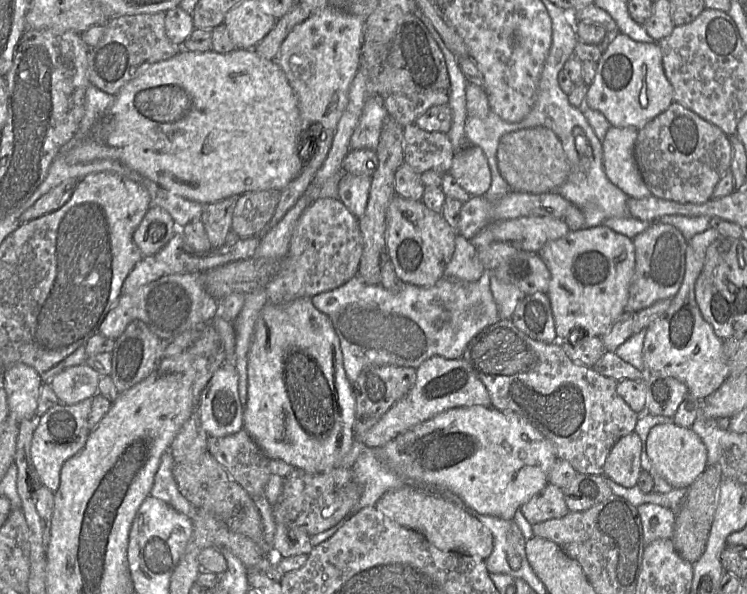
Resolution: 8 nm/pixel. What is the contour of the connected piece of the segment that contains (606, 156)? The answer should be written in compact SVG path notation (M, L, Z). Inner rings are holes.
M611 126L604 140L603 167L609 181L629 198L643 199L651 195L634 156L638 129Z

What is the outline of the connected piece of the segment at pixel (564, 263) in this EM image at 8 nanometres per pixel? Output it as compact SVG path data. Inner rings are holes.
M605 226L569 231L565 236L546 243L538 252L548 267L551 280L547 295L550 299L558 341L583 335L602 337L625 312L629 289L635 272L633 240Z

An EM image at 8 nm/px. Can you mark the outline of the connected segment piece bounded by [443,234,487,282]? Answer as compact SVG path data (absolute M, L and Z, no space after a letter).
M456 235L453 256L445 268L444 277L464 282L486 279L487 271L478 259L477 250L471 241Z

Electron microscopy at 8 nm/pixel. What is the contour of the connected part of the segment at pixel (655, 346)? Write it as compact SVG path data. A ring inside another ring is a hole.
M709 227L687 242L685 273L677 294L667 311L646 328L642 357L645 371L676 378L688 388L695 399L704 399L728 378L728 366L723 355L723 340L703 318L695 300L695 283L700 275L707 248L720 237Z

